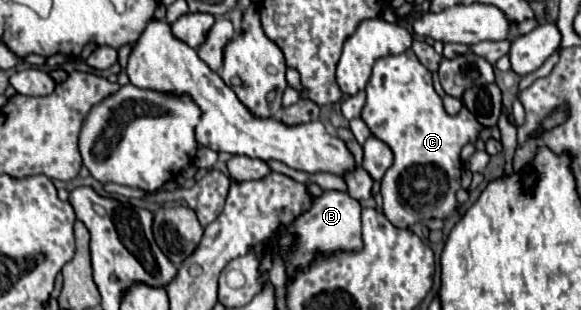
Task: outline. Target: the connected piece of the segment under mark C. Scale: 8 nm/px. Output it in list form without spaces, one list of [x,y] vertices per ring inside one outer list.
[[[405,50],[403,54],[385,56],[377,60],[365,92],[367,92],[367,104],[361,112],[361,118],[367,122],[373,136],[383,140],[395,154],[393,166],[385,172],[381,180],[385,216],[397,228],[409,228],[415,222],[423,222],[431,218],[439,218],[439,220],[449,218],[457,208],[455,194],[461,188],[461,168],[463,168],[461,148],[469,142],[479,140],[483,124],[473,116],[473,112],[467,110],[467,106],[463,106],[461,112],[455,116],[449,116],[445,112],[443,102],[433,88],[431,72],[417,60],[413,50]]]

